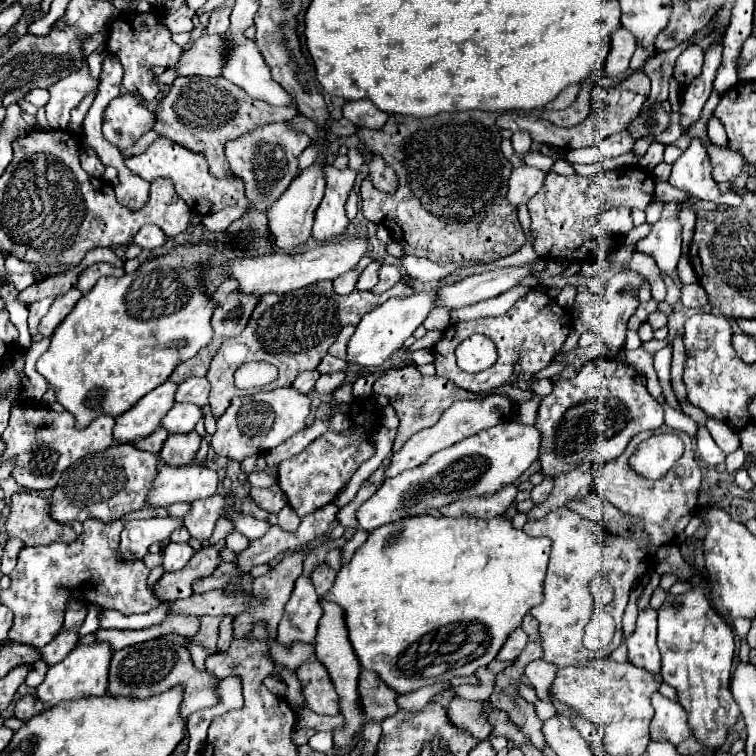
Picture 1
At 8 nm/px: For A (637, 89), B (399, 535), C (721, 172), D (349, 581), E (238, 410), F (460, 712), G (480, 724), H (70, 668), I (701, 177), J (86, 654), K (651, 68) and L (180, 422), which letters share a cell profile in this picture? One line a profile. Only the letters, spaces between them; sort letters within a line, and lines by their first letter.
A
B D
C
E
F G
H J
I
K
L

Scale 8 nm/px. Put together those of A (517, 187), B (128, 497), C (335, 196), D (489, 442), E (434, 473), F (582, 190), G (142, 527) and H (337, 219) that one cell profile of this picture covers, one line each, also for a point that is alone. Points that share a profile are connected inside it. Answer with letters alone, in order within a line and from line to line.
A
B
C H
D E
F
G

